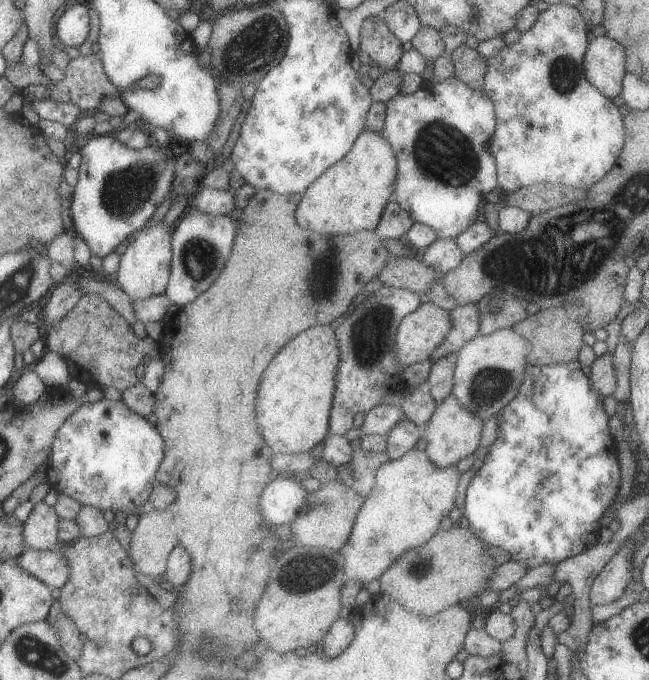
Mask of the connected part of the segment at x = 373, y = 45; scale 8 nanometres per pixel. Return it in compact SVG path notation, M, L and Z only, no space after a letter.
M372 16L366 20L362 32L363 50L380 69L396 69L403 58L403 41L392 32L384 16Z

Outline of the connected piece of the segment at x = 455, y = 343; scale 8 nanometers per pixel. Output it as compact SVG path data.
M477 303L455 306L450 310L452 314L452 330L447 338L431 354L431 360L442 359L443 356L459 353L469 340L476 338L480 332L480 310Z

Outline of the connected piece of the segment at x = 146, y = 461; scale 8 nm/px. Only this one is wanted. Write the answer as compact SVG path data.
M104 399L100 402L82 404L78 408L78 412L71 416L71 419L68 420L66 424L60 429L59 435L56 436L55 444L53 447L53 453L51 456L51 461L48 464L48 480L52 487L54 487L59 494L67 494L79 500L84 506L97 506L103 511L112 510L116 512L124 512L126 515L136 514L141 517L143 514L146 514L148 509L151 507L151 500L154 491L156 490L156 485L158 484L158 475L160 470L162 470L162 464L166 460L168 450L168 442L164 438L164 434L160 432L160 429L155 424L152 424L150 420L147 420L146 417L136 410L132 410L126 401L111 401L109 399Z

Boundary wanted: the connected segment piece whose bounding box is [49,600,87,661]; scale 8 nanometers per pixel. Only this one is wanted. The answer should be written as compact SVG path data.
M60 600L55 602L49 618L52 620L52 624L58 628L60 640L63 641L64 648L67 649L68 654L77 661L82 660L87 643L82 640L83 630L66 614L66 610L64 610Z

